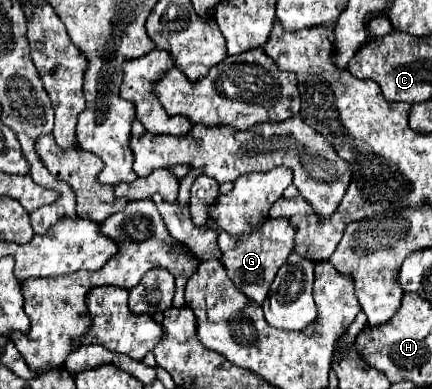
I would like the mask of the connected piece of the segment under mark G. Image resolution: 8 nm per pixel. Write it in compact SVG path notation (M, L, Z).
M268 217L266 225L262 225L262 229L258 229L258 233L252 233L250 237L230 237L222 231L218 235L218 247L222 251L220 261L234 287L240 289L248 299L262 303L268 295L274 275L294 249L294 227L286 219Z

